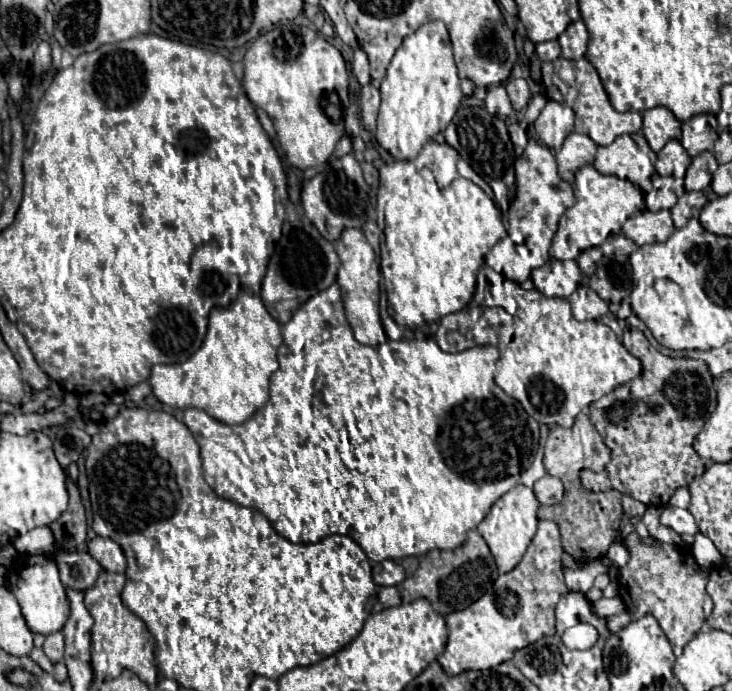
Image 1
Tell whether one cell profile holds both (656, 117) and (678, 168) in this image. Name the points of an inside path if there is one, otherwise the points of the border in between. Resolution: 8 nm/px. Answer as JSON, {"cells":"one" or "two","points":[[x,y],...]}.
{"cells":"two","points":[[657,153],[660,150],[662,150],[662,148],[664,148],[664,146],[670,140],[679,140]]}

